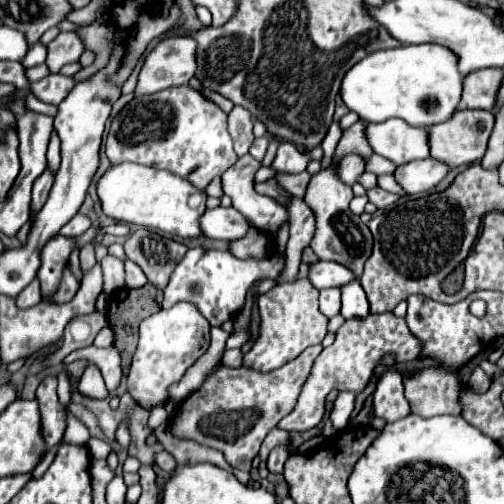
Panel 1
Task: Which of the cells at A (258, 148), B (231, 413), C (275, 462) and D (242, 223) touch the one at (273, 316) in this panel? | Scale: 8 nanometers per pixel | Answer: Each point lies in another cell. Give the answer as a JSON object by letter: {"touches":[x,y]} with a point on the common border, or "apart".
{"A":"apart","B":{"touches":[281,365]},"C":"apart","D":"apart"}

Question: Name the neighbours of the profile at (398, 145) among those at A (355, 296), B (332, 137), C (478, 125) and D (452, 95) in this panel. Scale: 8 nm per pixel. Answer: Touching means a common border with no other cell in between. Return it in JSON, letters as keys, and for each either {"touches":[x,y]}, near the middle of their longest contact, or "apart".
{"A":"apart","B":"apart","C":{"touches":[428,143]},"D":{"touches":[402,119]}}

